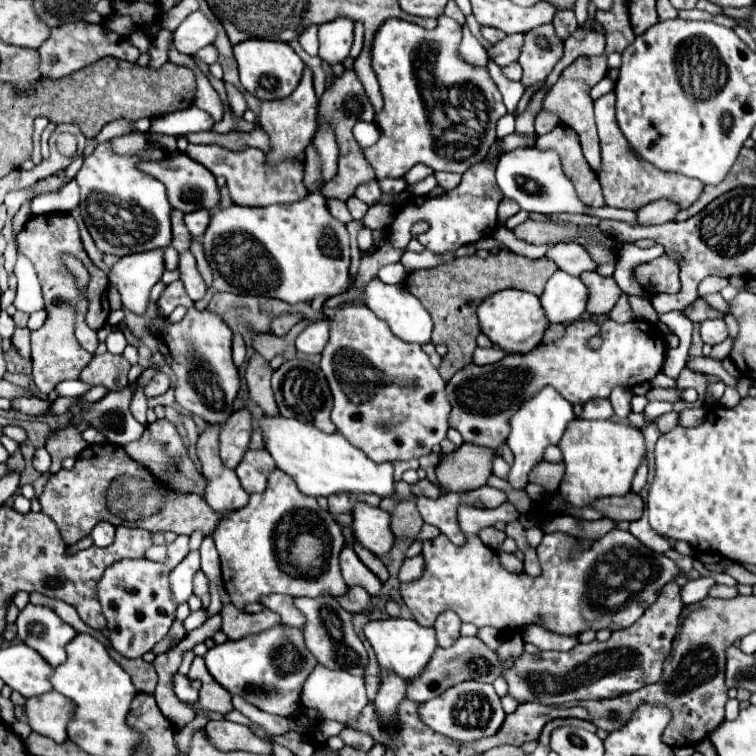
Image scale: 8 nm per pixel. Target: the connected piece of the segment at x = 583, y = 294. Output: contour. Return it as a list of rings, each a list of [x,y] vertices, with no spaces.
[[[557,270],[545,284],[539,302],[551,326],[551,324],[567,324],[579,320],[581,314],[585,312],[587,298],[589,292],[587,286],[581,282],[581,278]]]

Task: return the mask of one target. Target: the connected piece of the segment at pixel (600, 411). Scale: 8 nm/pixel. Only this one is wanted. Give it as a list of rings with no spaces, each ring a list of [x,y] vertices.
[[[593,398],[591,402],[587,402],[583,406],[583,412],[581,412],[581,418],[585,420],[609,420],[613,416],[613,406],[609,400],[601,400],[601,398]]]

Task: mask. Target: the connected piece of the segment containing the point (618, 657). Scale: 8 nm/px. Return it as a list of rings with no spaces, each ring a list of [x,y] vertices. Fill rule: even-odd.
[[[669,582],[657,602],[645,610],[645,614],[629,628],[625,630],[615,630],[607,642],[593,640],[591,644],[577,644],[569,652],[541,652],[539,656],[533,654],[523,654],[513,668],[505,670],[505,680],[509,684],[511,696],[519,698],[521,702],[541,702],[541,704],[565,704],[571,700],[603,700],[603,698],[615,698],[619,694],[627,694],[633,690],[643,688],[645,684],[659,682],[661,672],[663,672],[663,662],[665,656],[671,650],[671,638],[677,632],[679,626],[679,616],[681,610],[685,608],[681,600],[681,588],[677,582]]]

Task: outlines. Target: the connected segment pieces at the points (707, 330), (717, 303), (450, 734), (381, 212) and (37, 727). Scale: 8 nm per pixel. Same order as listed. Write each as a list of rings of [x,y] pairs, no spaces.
[[[721,318],[701,322],[701,340],[709,346],[715,346],[727,338],[727,328]]]
[[[720,293],[708,294],[703,297],[710,306],[721,312],[727,313],[729,311],[729,305],[727,301],[721,296]]]
[[[461,682],[437,698],[425,702],[419,706],[419,718],[423,718],[423,724],[431,730],[445,734],[451,740],[457,742],[475,742],[477,738],[487,738],[497,734],[499,726],[505,720],[505,712],[501,708],[499,696],[493,686],[483,682]]]
[[[375,204],[369,208],[367,216],[361,220],[361,224],[369,226],[371,230],[385,230],[389,224],[393,222],[393,208],[391,206],[381,206],[381,204]]]
[[[51,690],[43,696],[27,698],[25,714],[33,732],[63,744],[67,740],[67,722],[71,718],[73,706],[59,692]]]

